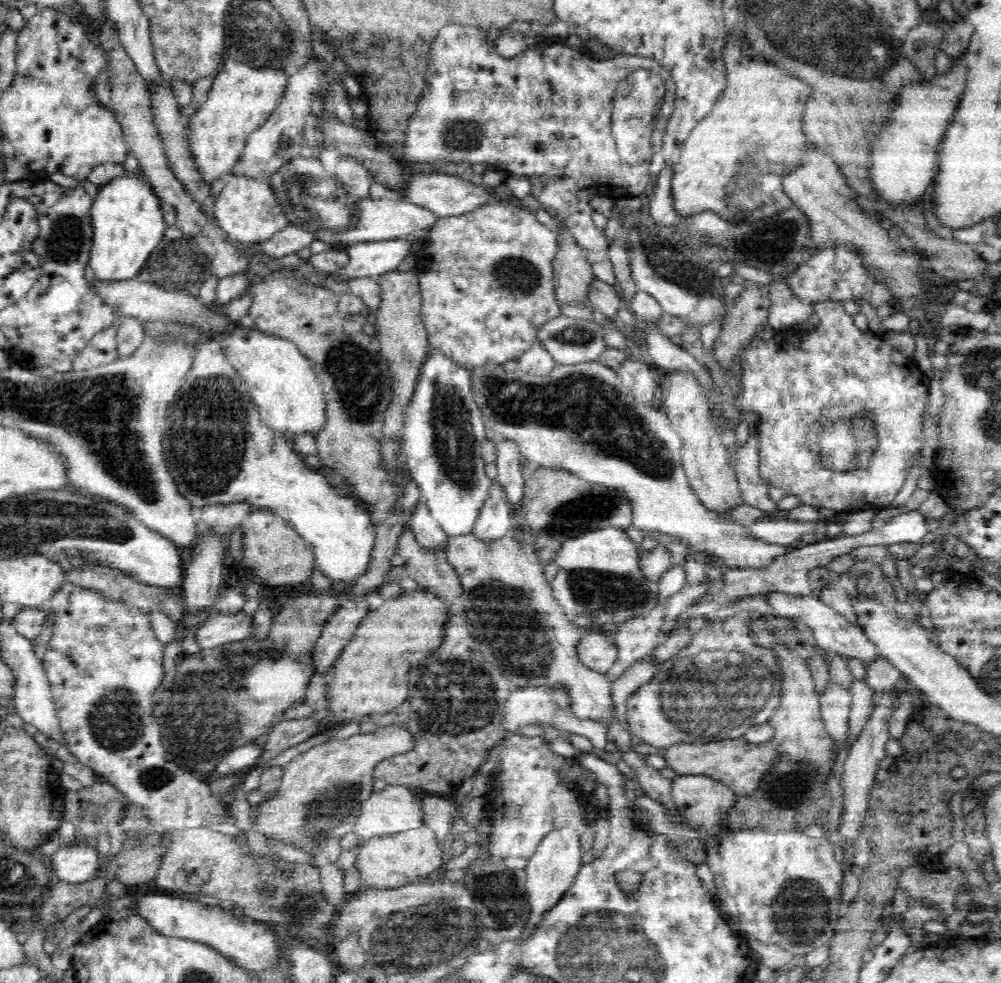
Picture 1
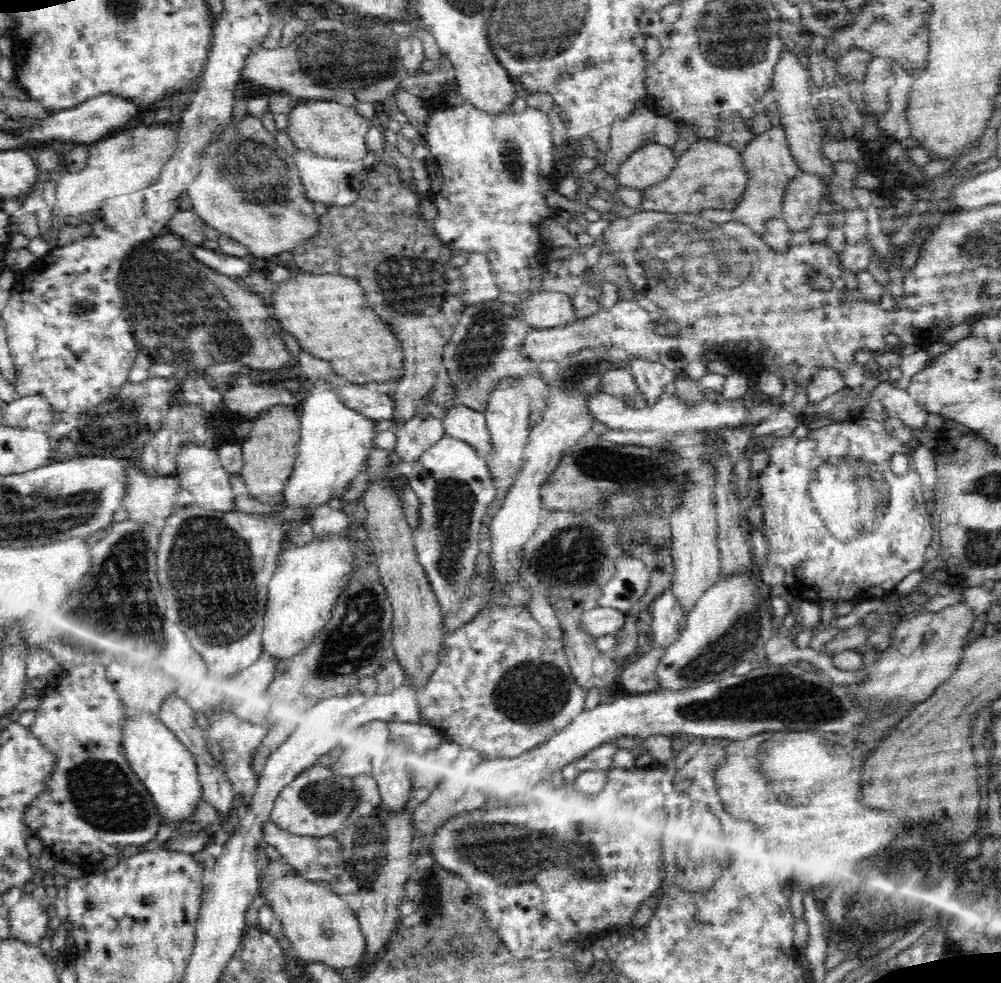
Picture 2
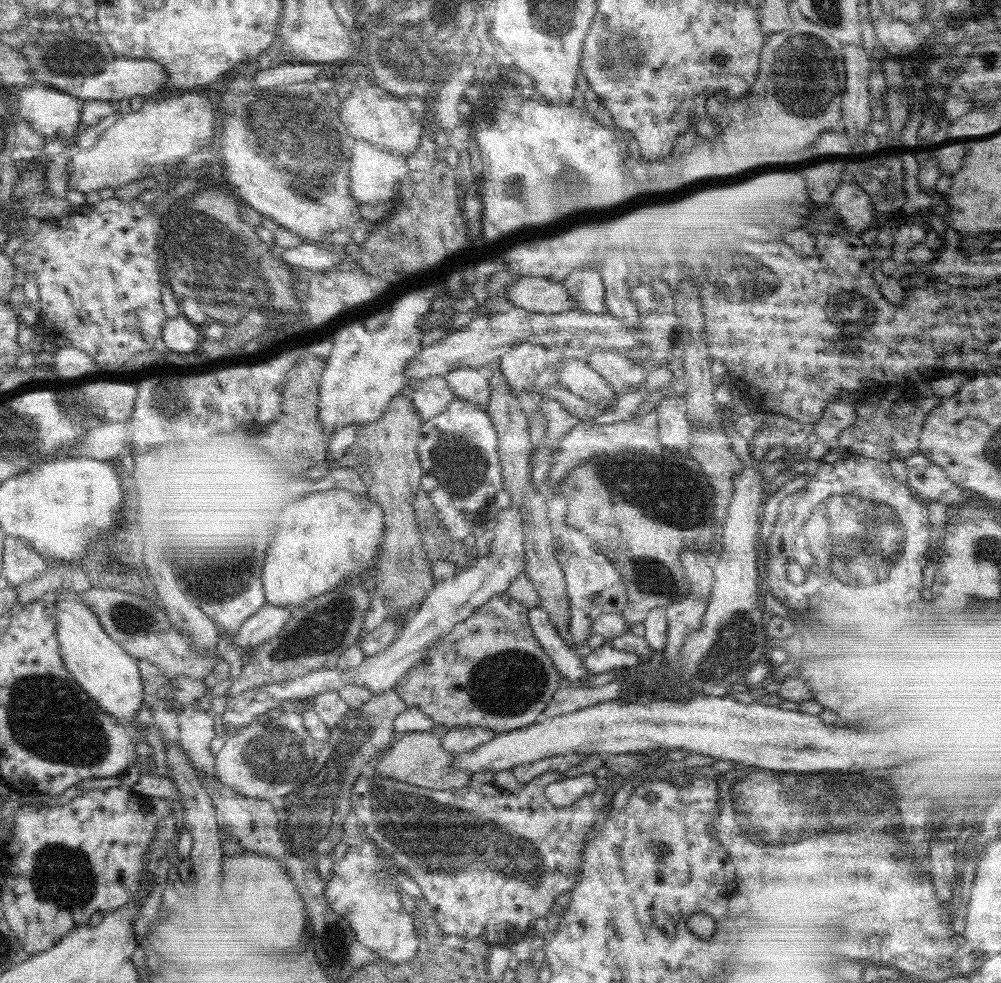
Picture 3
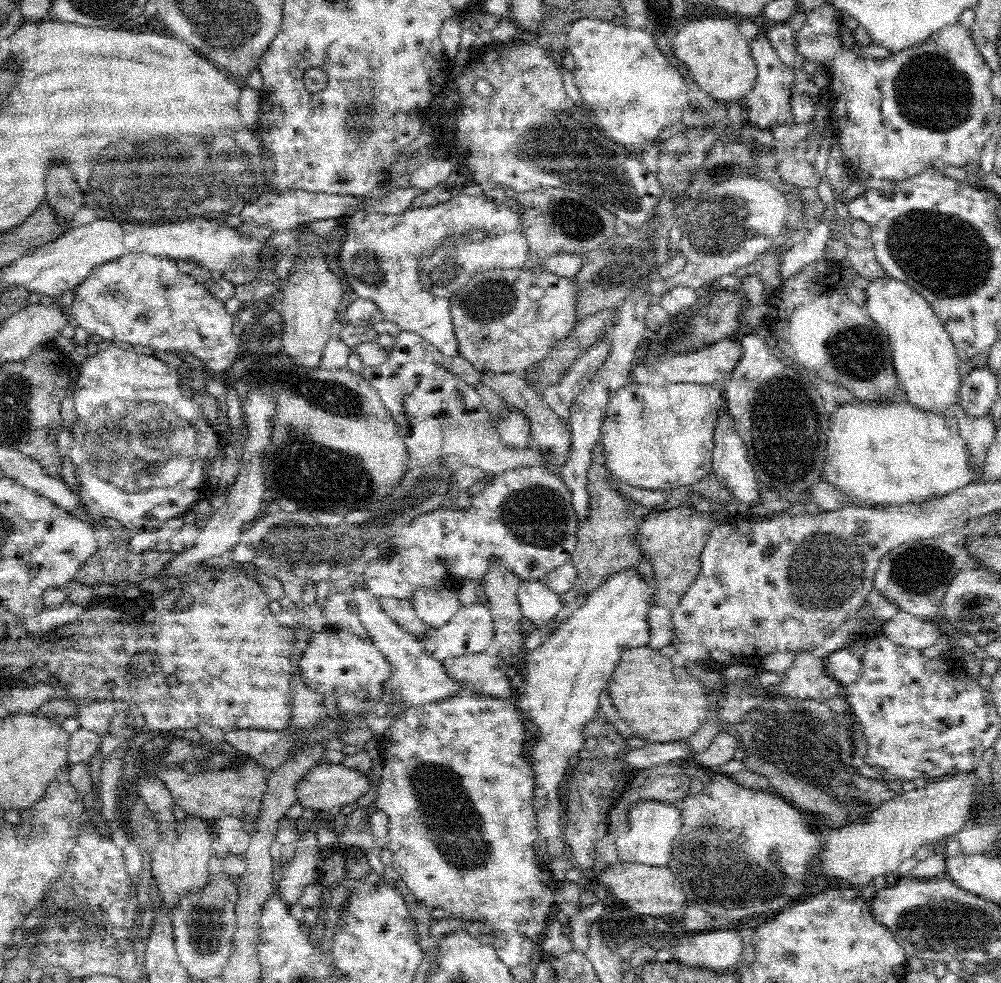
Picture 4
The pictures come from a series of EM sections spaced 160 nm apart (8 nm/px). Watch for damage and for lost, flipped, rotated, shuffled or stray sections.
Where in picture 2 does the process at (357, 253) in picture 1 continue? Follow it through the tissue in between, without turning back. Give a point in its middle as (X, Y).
(421, 737)

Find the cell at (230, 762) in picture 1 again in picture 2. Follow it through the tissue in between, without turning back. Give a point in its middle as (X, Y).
(233, 266)

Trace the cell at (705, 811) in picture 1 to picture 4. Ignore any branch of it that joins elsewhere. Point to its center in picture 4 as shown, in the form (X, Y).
(329, 787)

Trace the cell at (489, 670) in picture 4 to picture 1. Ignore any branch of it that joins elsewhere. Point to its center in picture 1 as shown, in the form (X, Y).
(596, 650)

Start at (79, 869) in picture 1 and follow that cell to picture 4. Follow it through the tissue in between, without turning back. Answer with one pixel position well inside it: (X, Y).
(992, 878)

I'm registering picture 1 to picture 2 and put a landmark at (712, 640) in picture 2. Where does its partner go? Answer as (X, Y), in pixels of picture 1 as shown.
(699, 313)

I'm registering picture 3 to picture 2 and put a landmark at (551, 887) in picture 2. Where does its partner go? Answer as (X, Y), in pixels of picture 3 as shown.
(486, 881)

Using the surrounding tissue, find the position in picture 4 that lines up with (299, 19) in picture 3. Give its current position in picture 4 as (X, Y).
(711, 971)

